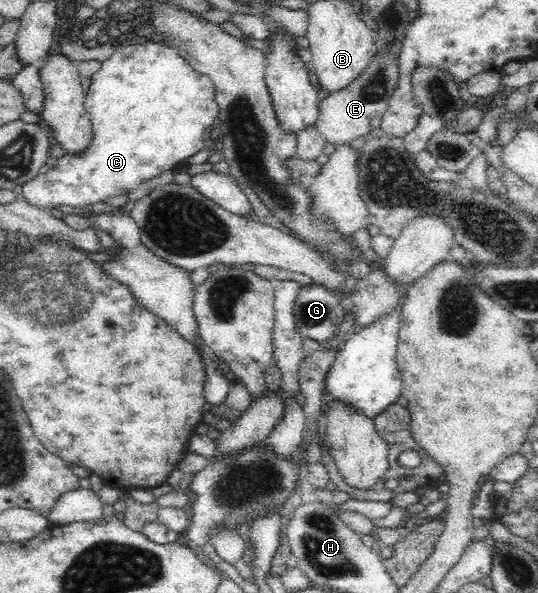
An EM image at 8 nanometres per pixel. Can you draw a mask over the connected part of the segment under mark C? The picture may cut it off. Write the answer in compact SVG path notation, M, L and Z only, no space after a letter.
M144 43L144 45L134 45L134 47L132 45L126 45L120 51L116 51L110 59L103 61L102 69L99 69L91 76L91 84L85 97L85 108L90 114L93 129L91 145L87 147L87 150L83 151L83 154L65 154L58 160L56 167L53 167L51 171L48 171L45 175L38 175L32 181L21 186L19 188L19 194L28 203L48 211L56 209L56 207L62 207L62 205L66 205L66 207L84 208L87 205L92 205L92 203L100 203L104 199L112 199L112 197L124 195L124 191L130 193L142 181L151 180L165 171L175 171L191 155L205 149L204 133L209 131L208 128L214 123L214 119L219 114L219 107L215 100L215 85L211 82L211 79L207 75L196 71L191 65L188 65L187 60L179 54L178 48L162 43Z

